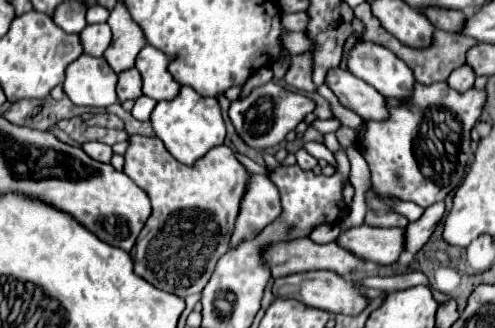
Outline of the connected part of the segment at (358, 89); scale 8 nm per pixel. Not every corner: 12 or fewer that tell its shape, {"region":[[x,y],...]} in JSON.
{"region":[[334,68],[326,84],[364,122],[386,120],[388,102],[376,88]]}

